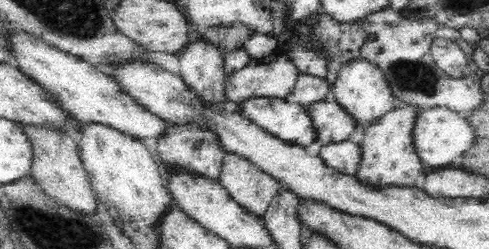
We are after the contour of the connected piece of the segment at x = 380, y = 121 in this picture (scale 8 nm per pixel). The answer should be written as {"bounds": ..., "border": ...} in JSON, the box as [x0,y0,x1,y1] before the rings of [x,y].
{"bounds":[356,103,427,186],"border":[[[405,103],[400,108],[392,107],[366,125],[361,144],[362,160],[356,174],[362,183],[414,186],[418,176],[427,171],[416,153],[413,134],[416,118],[422,109]]]}

